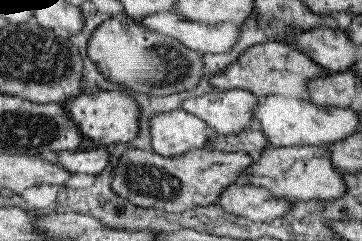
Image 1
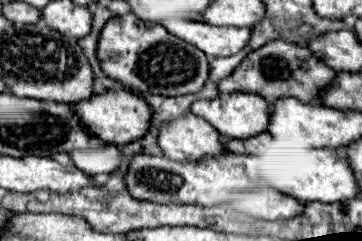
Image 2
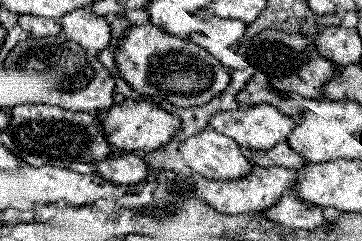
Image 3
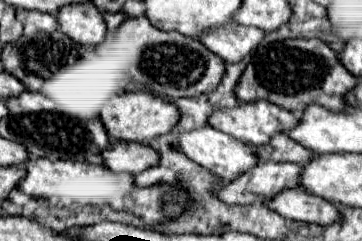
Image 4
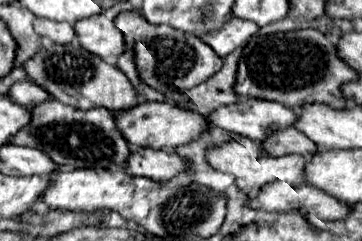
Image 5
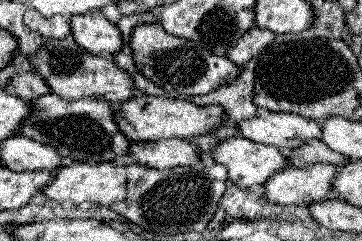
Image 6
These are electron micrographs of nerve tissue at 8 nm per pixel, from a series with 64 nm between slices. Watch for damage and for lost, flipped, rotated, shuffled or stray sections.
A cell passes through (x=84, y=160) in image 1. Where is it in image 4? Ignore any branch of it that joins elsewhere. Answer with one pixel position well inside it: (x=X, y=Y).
(x=122, y=157)

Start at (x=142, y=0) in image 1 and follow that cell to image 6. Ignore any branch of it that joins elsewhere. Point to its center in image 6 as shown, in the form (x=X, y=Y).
(x=217, y=18)

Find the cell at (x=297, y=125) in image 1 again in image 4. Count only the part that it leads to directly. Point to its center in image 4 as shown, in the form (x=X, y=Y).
(x=358, y=132)

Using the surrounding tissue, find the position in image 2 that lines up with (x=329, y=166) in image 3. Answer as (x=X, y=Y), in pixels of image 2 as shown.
(x=318, y=157)

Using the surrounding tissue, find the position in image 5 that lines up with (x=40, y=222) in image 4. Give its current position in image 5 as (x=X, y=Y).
(x=51, y=230)

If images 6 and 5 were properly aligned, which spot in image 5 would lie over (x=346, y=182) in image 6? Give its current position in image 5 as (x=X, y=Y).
(x=335, y=174)

